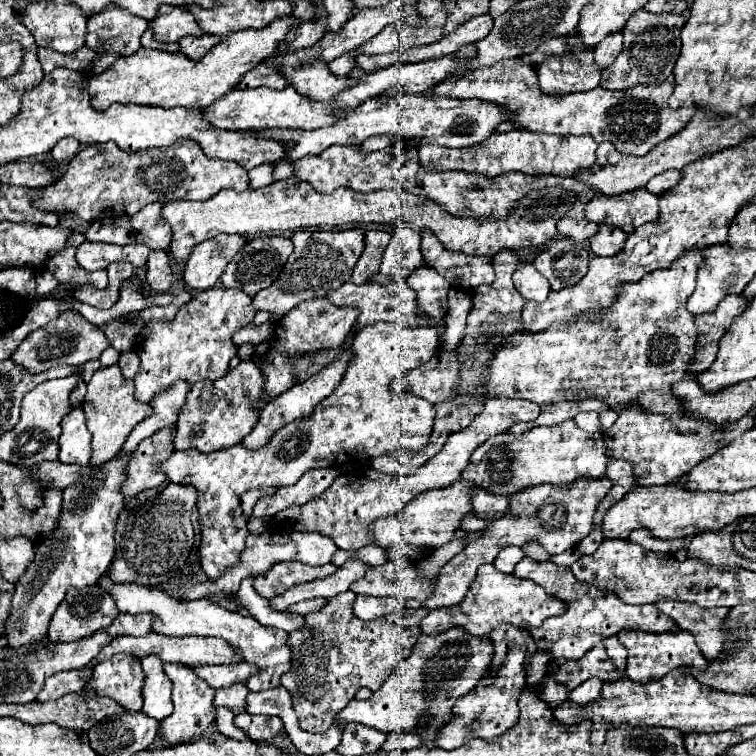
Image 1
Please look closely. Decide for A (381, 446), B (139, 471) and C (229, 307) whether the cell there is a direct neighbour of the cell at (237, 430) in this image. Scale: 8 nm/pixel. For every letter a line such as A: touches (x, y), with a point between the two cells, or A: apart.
A: touches (207, 452)
B: touches (173, 438)
C: touches (210, 380)

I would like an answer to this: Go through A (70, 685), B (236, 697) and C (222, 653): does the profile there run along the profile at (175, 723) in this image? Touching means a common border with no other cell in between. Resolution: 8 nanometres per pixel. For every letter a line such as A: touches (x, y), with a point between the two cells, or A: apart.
A: apart
B: touches (213, 700)
C: touches (179, 662)

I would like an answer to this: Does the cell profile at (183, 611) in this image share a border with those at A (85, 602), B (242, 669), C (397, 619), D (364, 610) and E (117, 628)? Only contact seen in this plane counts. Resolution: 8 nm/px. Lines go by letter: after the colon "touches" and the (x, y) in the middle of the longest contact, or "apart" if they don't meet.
A: touches (110, 596)
B: touches (253, 665)
C: touches (290, 659)
D: apart
E: touches (139, 614)

